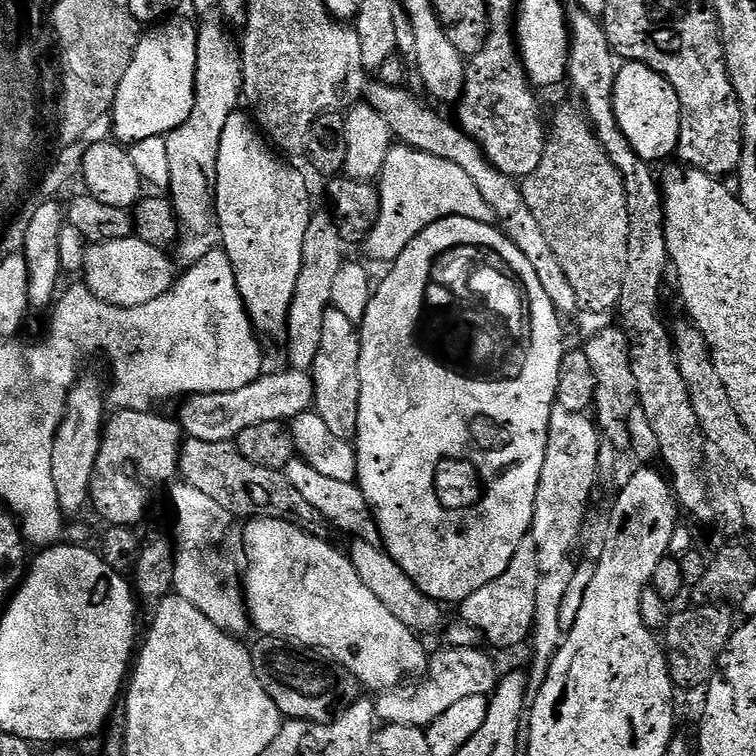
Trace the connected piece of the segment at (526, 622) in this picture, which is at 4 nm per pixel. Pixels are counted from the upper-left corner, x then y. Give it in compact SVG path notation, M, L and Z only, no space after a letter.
M530 535L521 542L510 566L494 582L482 586L482 590L474 590L470 598L466 598L458 608L459 619L474 626L485 641L488 640L496 648L516 648L527 641L532 634L534 624L534 602L538 598L538 546Z

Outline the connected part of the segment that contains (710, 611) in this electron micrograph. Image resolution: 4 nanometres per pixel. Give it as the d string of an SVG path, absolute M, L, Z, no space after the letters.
M701 604L699 606L688 606L685 612L673 611L669 615L666 655L668 673L677 689L703 689L712 679L712 675L716 673L720 656L726 650L734 631L732 612L733 609L726 604Z

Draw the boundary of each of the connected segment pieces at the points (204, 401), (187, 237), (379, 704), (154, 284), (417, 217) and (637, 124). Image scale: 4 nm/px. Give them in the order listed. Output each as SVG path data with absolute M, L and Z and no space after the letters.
M287 369L288 372L262 374L241 390L222 394L204 394L187 397L178 419L185 435L202 442L232 442L250 426L270 421L291 421L300 413L309 411L315 403L314 382L308 372Z
M208 20L198 28L198 66L194 74L194 104L193 109L190 110L190 116L186 118L186 122L182 122L182 126L178 126L174 131L167 133L166 136L166 158L170 158L170 180L166 189L167 195L172 201L172 208L176 212L176 221L180 224L180 239L174 245L174 260L181 269L187 270L192 268L202 258L212 255L214 249L217 247L220 239L220 225L216 219L216 185L218 183L218 173L220 170L220 147L222 146L222 138L226 126L231 124L234 119L236 107L241 107L242 104L242 89L244 87L244 67L240 64L240 54L237 45L232 45L232 36L219 24L216 20Z
M445 647L443 651L431 653L426 675L419 681L421 684L417 688L397 686L375 697L377 721L427 729L428 725L433 724L441 714L446 714L450 706L455 706L465 698L491 697L492 693L496 691L498 671L496 672L495 662L484 653L484 650Z
M135 234L118 242L88 244L82 280L107 304L123 308L146 306L146 302L154 302L154 298L162 298L162 294L171 292L177 279L178 268L173 257L163 248L142 242Z
M397 143L390 154L386 154L386 162L378 177L378 187L380 213L366 241L366 249L372 260L398 259L402 250L410 246L419 232L448 216L474 218L483 224L491 224L494 220L490 206L486 206L486 198L478 194L474 178L470 178L462 166L454 166L454 162L446 162L428 152L410 148L407 144Z
M624 62L619 65L614 86L614 114L626 142L638 154L638 158L649 162L676 156L678 134L680 133L680 103L674 86L662 78L650 66Z

